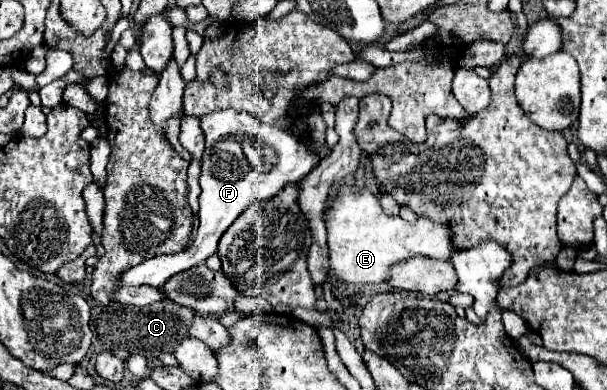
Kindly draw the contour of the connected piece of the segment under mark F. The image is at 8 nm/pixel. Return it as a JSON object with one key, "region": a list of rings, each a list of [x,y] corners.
{"region":[[[224,109],[212,111],[200,117],[200,127],[206,137],[206,151],[202,157],[202,175],[200,175],[200,227],[192,245],[174,255],[160,255],[148,259],[122,275],[122,285],[154,285],[160,287],[172,275],[192,269],[206,261],[206,257],[218,251],[218,241],[222,233],[236,221],[236,217],[256,201],[270,199],[278,195],[288,183],[304,179],[312,167],[318,165],[320,157],[310,153],[304,143],[300,143],[290,133],[260,123],[252,113]]]}

